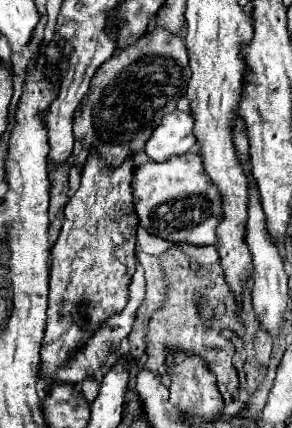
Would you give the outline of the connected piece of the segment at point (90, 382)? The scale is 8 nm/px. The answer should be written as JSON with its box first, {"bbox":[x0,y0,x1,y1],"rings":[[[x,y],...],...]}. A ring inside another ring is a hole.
{"bbox":[82,376,98,402],"rings":[[[86,376],[84,382],[82,382],[82,394],[88,402],[92,402],[98,394],[98,382],[96,382],[96,376]]]}

